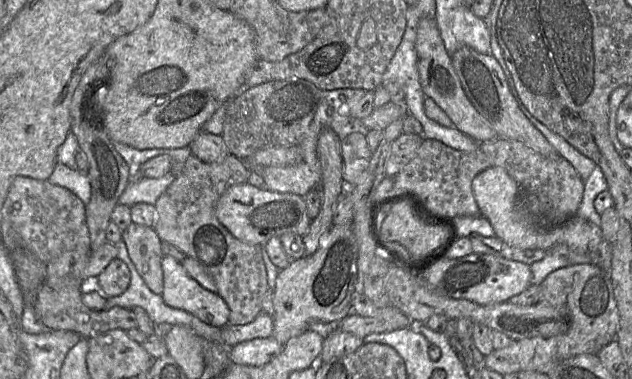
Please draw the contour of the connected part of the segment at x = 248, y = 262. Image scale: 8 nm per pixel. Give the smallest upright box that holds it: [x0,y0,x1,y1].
[154,154,268,325]

